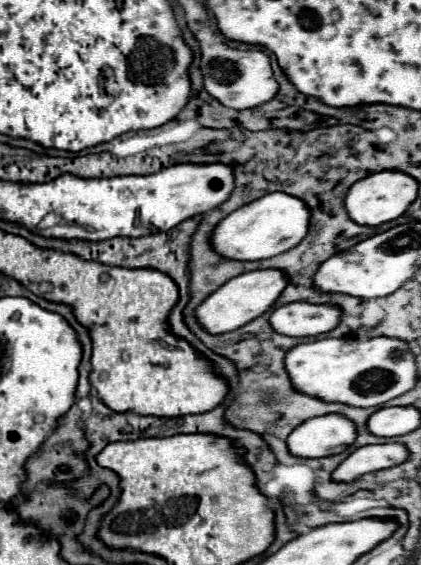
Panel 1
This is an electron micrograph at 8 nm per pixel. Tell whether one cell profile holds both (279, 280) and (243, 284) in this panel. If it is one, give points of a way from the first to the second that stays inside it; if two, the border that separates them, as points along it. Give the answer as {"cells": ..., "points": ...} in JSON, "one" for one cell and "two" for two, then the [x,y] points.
{"cells":"one","points":[[261,277]]}

